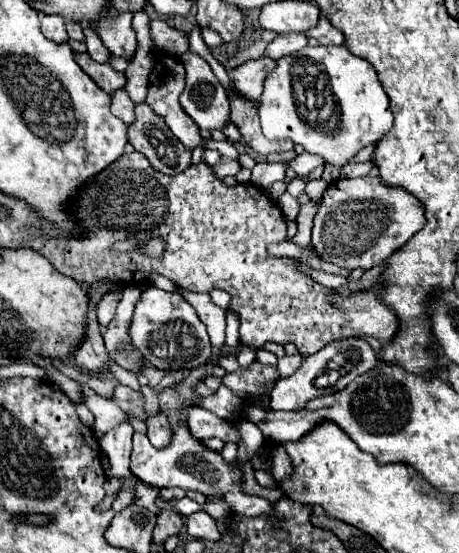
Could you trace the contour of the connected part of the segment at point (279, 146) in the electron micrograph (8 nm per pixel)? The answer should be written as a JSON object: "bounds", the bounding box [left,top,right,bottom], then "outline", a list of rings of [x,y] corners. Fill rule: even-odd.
{"bounds":[230,87,294,155],"outline":[[[230,87],[230,101],[232,101],[232,117],[230,121],[236,125],[240,131],[244,143],[254,149],[258,155],[268,155],[268,153],[280,153],[280,151],[292,151],[294,143],[288,139],[278,139],[278,141],[268,141],[262,131],[260,123],[256,117],[258,101],[248,101],[242,93]]]}

